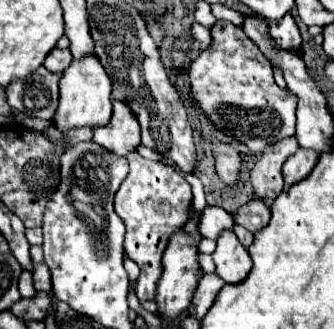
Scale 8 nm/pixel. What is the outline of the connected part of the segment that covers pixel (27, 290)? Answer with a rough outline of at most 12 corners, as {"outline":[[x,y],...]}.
{"outline":[[29,270],[19,276],[21,296],[35,296]]}

